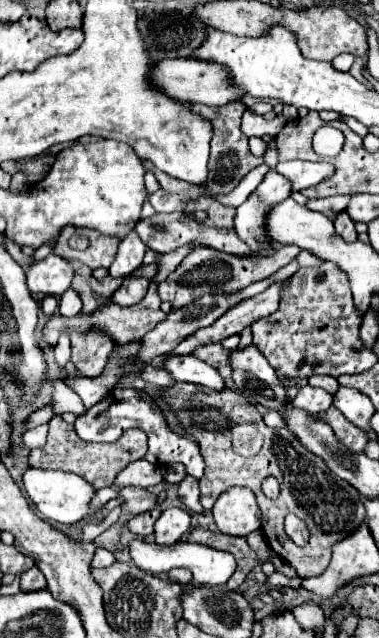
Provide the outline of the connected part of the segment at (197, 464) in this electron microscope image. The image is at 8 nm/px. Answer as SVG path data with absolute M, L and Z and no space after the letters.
M117 388L117 400L113 398L113 394L107 394L103 400L99 400L95 406L91 406L85 414L77 416L75 420L75 432L81 440L89 440L89 442L115 442L127 428L139 428L147 434L149 438L149 450L147 450L147 460L155 466L167 466L173 462L181 462L187 466L187 474L193 478L201 478L205 464L203 458L199 454L199 446L185 438L175 434L167 424L165 418L161 416L159 408L153 408L151 404L143 402L137 396L137 390L133 388Z

